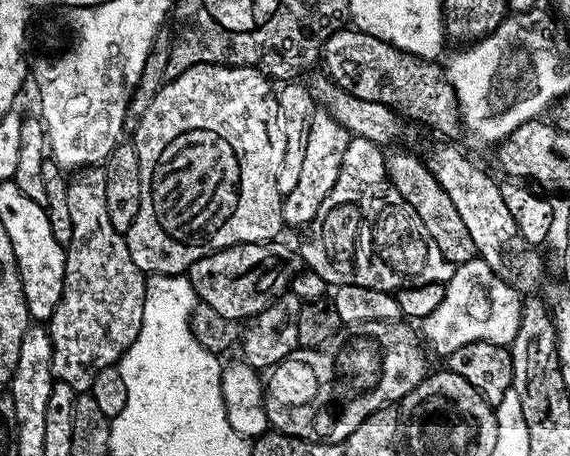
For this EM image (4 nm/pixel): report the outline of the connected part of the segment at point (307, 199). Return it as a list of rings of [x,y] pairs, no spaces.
[[[322,115],[319,121],[311,120],[308,127],[310,130],[304,137],[304,163],[301,164],[300,179],[297,180],[296,187],[292,187],[292,191],[288,191],[282,198],[282,219],[287,226],[309,226],[316,211],[320,211],[320,203],[324,203],[332,187],[336,187],[344,151],[351,139],[351,134],[328,115]]]

